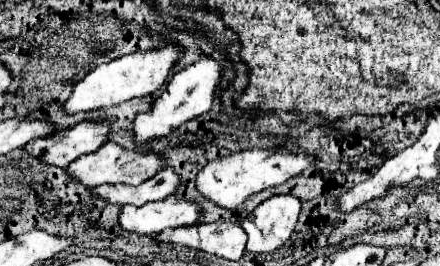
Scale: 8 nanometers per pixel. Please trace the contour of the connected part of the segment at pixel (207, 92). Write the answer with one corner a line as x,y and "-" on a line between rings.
202,55
194,65
178,71
164,93
154,101
152,111
146,115
138,115
134,119
134,135
140,143
146,143
156,137
166,137
172,127
182,125
184,121
198,117
202,113
208,113
214,105
214,97
218,87
222,85
222,73
224,73
224,63
218,59
212,59
208,55

